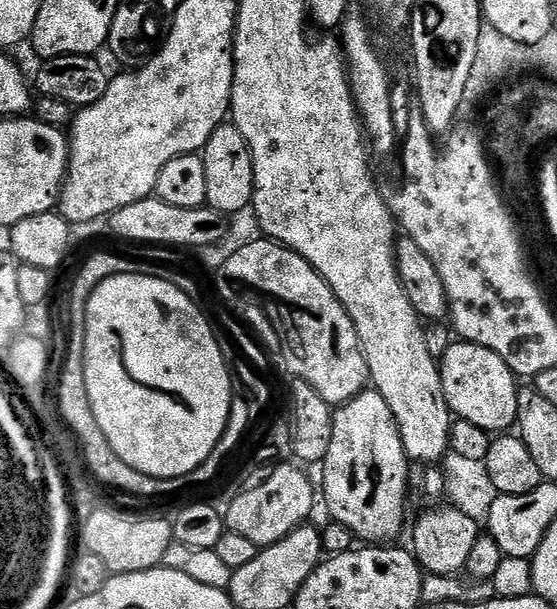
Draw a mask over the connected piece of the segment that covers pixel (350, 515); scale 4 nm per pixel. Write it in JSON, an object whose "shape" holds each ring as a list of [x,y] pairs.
{"shape":[[[368,387],[364,392],[358,394],[353,401],[347,401],[345,405],[339,406],[334,412],[334,439],[330,443],[330,451],[326,451],[326,459],[322,463],[324,469],[324,493],[322,489],[322,501],[328,504],[328,509],[332,512],[331,520],[337,525],[344,525],[352,532],[353,538],[362,540],[364,543],[392,543],[396,536],[404,529],[404,496],[408,493],[408,465],[410,466],[410,458],[408,452],[404,449],[402,443],[402,435],[400,429],[396,425],[394,415],[390,411],[390,407],[386,403],[386,399],[382,399],[382,395],[375,389]]]}

